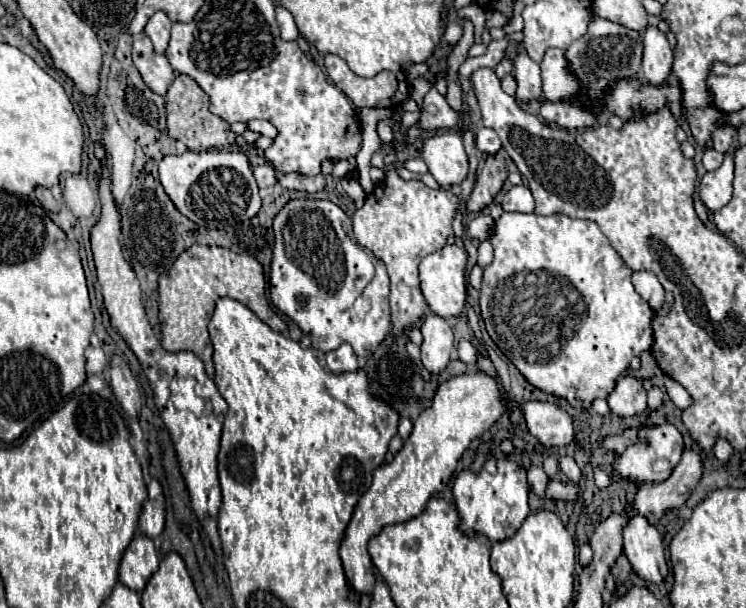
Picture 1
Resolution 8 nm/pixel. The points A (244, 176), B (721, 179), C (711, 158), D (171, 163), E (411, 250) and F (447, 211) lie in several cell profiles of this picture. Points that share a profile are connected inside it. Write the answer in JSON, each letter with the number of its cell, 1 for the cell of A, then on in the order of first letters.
{"A":1,"B":2,"C":3,"D":1,"E":4,"F":4}

